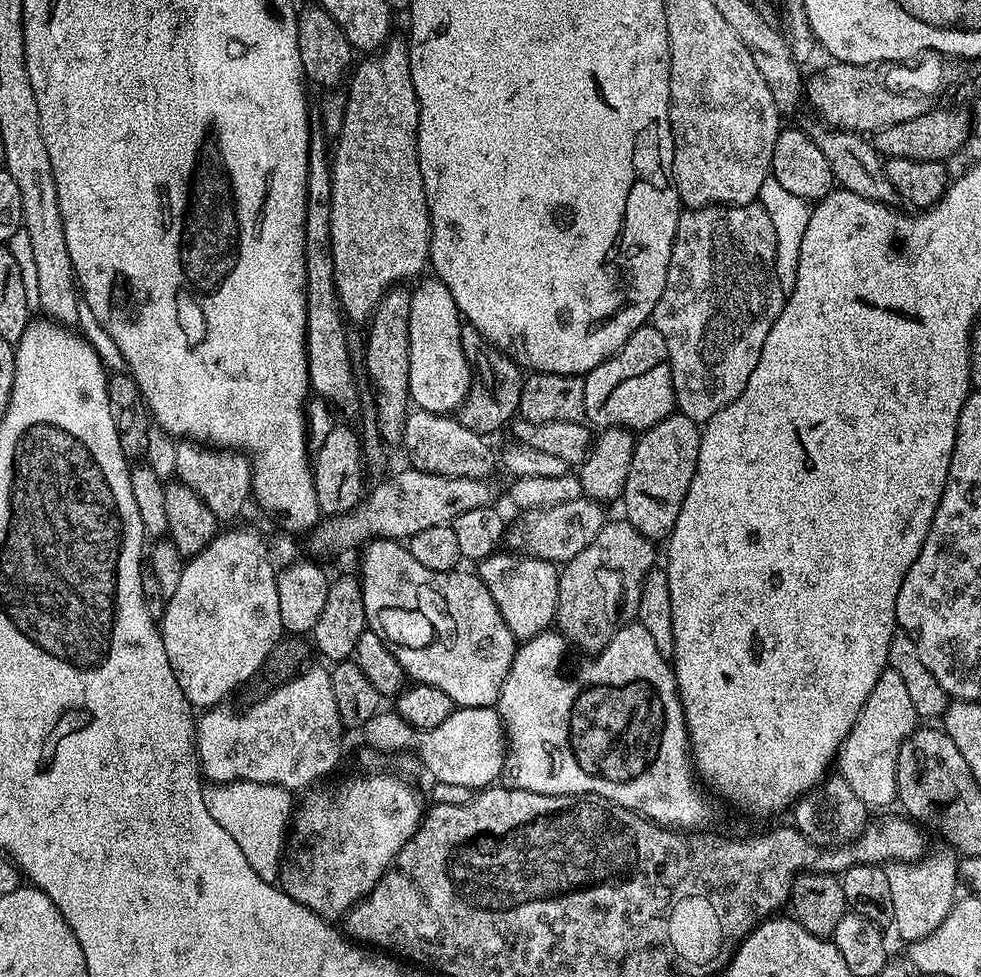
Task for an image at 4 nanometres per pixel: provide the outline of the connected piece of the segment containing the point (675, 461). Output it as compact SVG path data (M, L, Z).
M676 410L671 416L662 418L662 422L639 433L634 458L630 462L630 474L626 474L622 505L628 523L633 524L647 540L667 541L674 530L674 522L678 522L678 510L682 510L686 490L690 490L694 478L701 431L697 421Z

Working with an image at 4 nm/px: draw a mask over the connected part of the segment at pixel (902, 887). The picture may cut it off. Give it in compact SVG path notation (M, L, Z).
M950 854L929 855L915 862L897 862L885 869L894 907L892 926L904 942L928 939L952 912L958 898L956 890L960 879L957 857Z

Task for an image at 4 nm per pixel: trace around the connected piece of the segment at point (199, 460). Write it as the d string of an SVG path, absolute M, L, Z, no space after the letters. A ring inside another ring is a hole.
M204 442L177 443L177 466L175 475L179 483L190 486L206 506L216 515L217 521L232 520L252 496L252 466L249 457L239 450L209 446Z

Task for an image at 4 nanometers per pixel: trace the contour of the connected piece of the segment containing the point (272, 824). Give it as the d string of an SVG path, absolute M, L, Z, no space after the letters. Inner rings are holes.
M235 780L233 784L219 784L204 789L206 810L210 810L210 818L238 842L242 854L246 854L246 862L258 878L268 884L276 884L282 859L280 851L284 848L284 835L288 832L288 819L292 816L293 793L287 788L279 788L276 784L259 784L249 780Z

